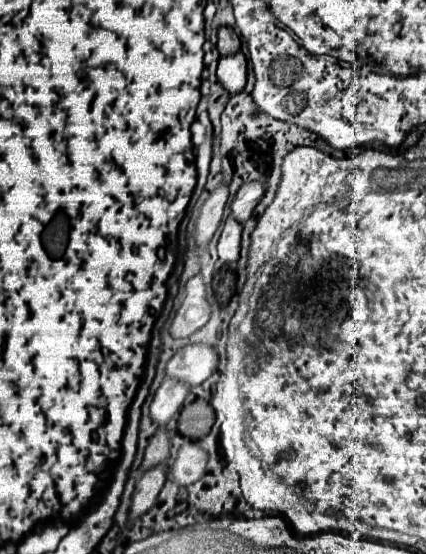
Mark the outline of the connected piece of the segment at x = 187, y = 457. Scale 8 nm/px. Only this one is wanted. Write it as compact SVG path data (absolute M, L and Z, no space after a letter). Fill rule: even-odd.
M185 441L179 449L175 463L169 467L169 479L179 485L191 485L199 481L207 471L207 453L195 441Z

